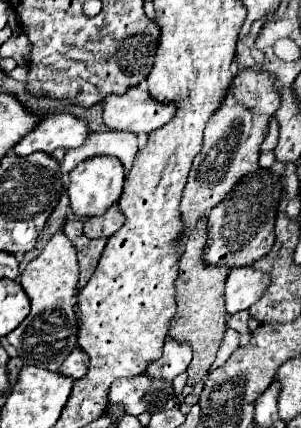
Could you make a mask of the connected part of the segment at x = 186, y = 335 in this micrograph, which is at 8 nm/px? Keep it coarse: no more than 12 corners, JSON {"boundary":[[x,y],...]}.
{"boundary":[[206,217],[190,231],[170,339],[194,359],[182,398],[202,381],[226,329],[228,267],[204,265]]}

